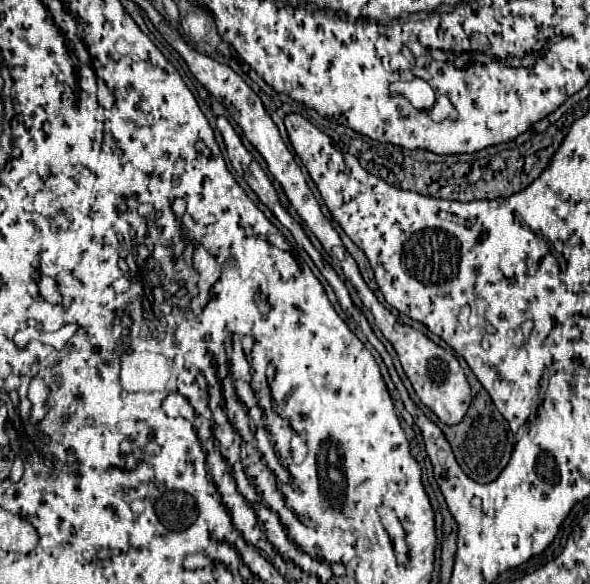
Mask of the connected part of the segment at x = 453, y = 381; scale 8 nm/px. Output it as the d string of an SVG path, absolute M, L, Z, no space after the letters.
M345 254L341 268L343 268L345 278L355 286L355 290L357 290L363 306L371 310L371 314L375 318L375 324L381 330L381 334L395 348L395 352L399 356L399 362L401 362L401 366L403 366L403 370L405 370L405 374L409 378L409 382L413 384L413 390L419 396L419 400L441 422L445 422L445 424L457 424L457 422L461 422L461 418L465 416L465 412L469 408L469 402L471 402L471 390L469 390L469 382L467 382L467 378L463 374L463 368L459 366L457 358L449 350L437 346L431 338L427 338L419 330L415 330L415 328L411 328L407 324L399 324L399 320L375 298L375 294L363 282L363 278L359 274L359 268L357 268L355 260L349 254Z

